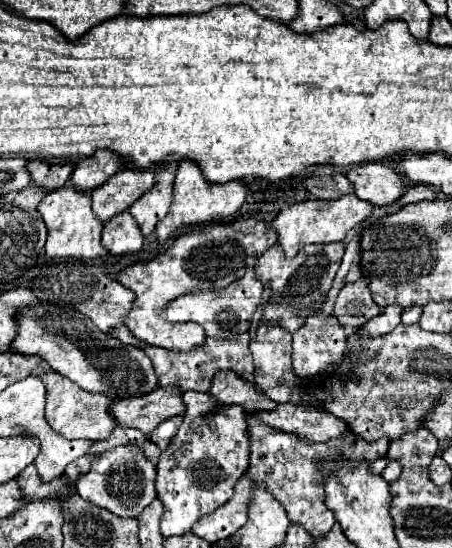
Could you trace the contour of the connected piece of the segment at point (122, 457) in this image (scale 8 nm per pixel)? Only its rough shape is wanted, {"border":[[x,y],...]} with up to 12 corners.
{"border":[[133,443],[79,475],[85,501],[137,517],[157,497],[155,465]]}

